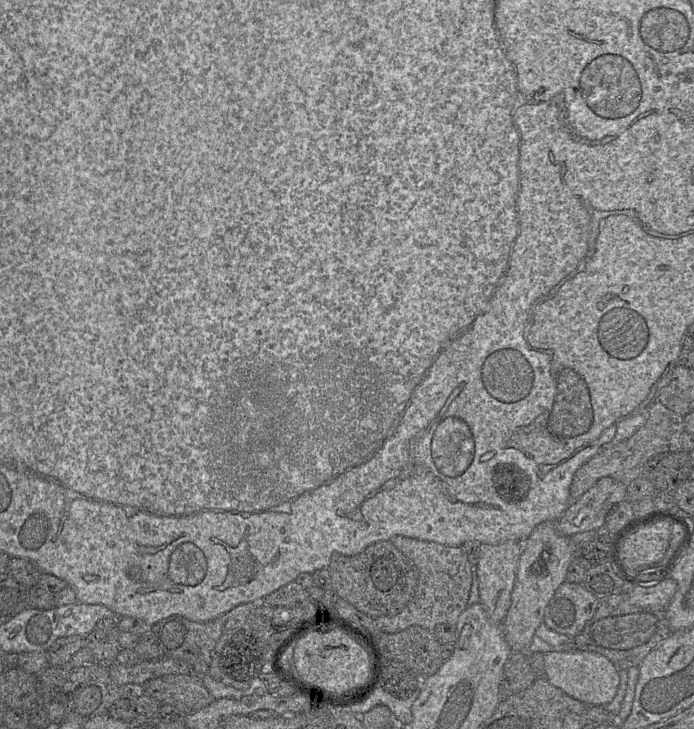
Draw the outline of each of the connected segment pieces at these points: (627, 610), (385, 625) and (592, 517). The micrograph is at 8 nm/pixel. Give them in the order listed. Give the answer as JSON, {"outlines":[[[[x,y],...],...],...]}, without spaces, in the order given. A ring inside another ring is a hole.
{"outlines":[[[[625,593],[599,600],[597,610],[575,637],[577,649],[602,654],[619,670],[639,667],[642,660],[670,634],[666,609],[654,609],[632,605]]],[[[405,536],[389,539],[418,570],[417,590],[408,605],[393,616],[375,618],[380,632],[396,633],[410,626],[420,626],[433,631],[438,625],[456,625],[460,614],[468,607],[472,586],[471,563],[462,547],[424,541]]],[[[603,477],[580,498],[571,501],[556,522],[556,528],[567,537],[590,530],[605,530],[607,515],[625,500],[627,486],[611,477]]]]}

